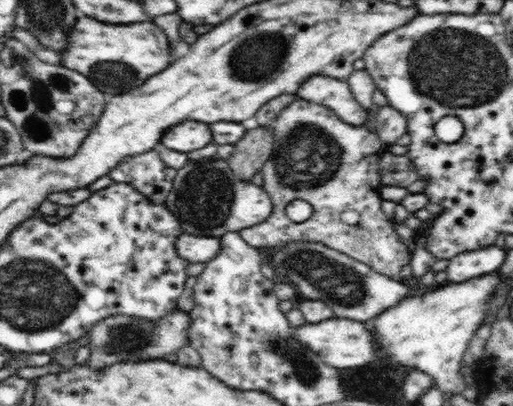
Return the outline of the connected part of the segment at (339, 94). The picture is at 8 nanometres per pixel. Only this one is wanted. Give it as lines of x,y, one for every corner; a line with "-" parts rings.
315,74
299,86
296,96
330,108
343,123
351,127
363,127
369,118
367,109
359,104
346,81

